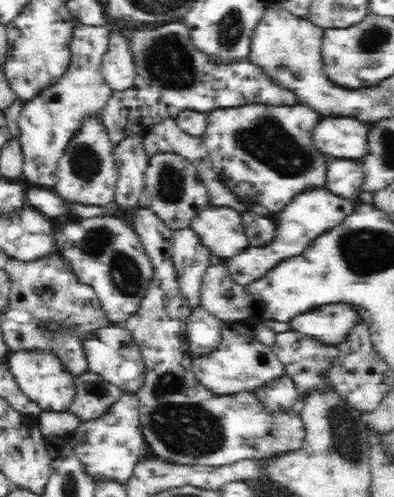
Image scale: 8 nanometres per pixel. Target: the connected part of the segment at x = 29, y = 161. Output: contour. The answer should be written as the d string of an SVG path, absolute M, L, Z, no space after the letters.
M78 23L72 37L71 64L60 85L42 92L35 100L25 102L17 119L20 140L22 179L40 186L56 185L57 163L69 137L76 131L81 117L99 113L110 99L113 89L102 73L102 61L108 51L111 32L108 24L86 25Z

